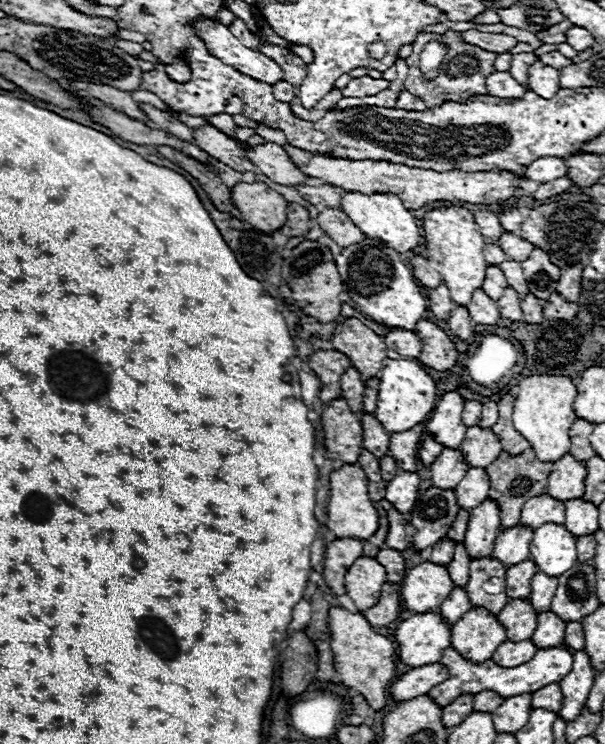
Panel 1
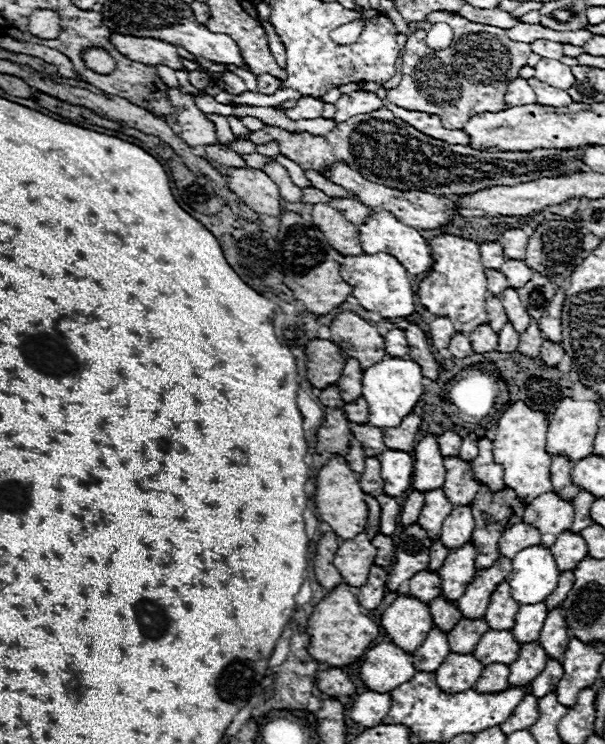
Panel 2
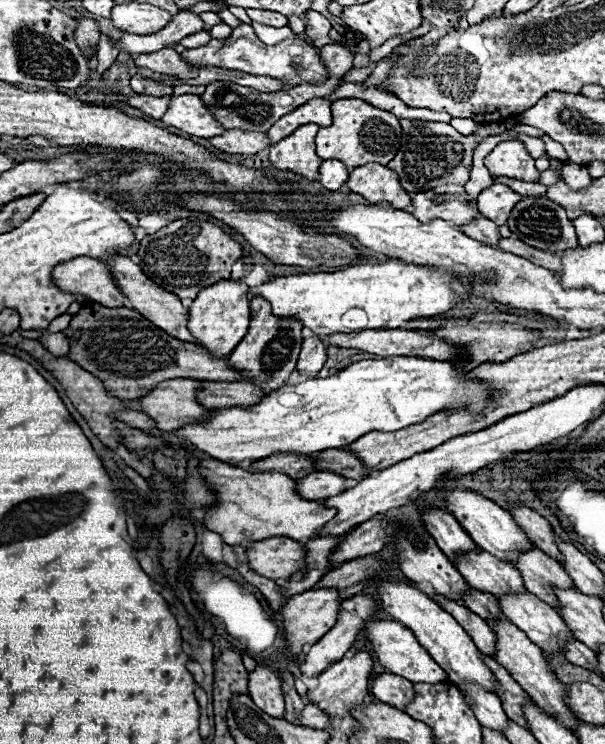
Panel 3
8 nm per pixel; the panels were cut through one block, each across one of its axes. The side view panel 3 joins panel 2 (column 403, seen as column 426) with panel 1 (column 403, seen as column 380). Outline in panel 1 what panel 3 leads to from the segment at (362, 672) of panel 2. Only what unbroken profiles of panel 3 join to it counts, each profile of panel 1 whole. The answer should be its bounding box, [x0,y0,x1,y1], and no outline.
[396,612,450,668]

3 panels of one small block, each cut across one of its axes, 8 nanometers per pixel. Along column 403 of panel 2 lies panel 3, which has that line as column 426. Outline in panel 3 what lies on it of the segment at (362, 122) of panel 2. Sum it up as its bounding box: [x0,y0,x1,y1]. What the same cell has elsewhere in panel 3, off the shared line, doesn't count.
[388,120,506,194]

